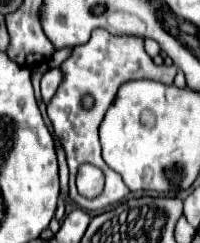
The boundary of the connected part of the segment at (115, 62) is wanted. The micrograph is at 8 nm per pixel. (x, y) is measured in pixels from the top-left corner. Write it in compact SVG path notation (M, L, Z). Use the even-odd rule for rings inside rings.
M97 28L97 30L93 30L91 40L87 44L75 46L71 50L71 56L61 64L61 72L63 72L63 80L59 84L57 94L53 96L53 100L47 106L47 114L49 114L49 120L53 124L55 136L61 140L61 146L63 146L65 156L67 156L71 200L75 204L79 204L83 210L97 212L97 210L109 208L113 204L119 204L131 192L125 186L125 182L119 178L119 174L105 166L105 162L101 158L101 142L99 142L99 126L105 118L105 112L113 104L119 86L129 82L129 80L143 80L143 78L157 80L163 84L173 84L177 70L175 70L175 66L165 66L165 64L157 66L153 62L153 58L145 52L145 40L143 38L139 38L139 36L113 36L105 28ZM87 96L93 98L93 108L85 108L83 98L87 98ZM83 162L89 162L89 164L93 164L105 172L105 190L101 196L97 196L93 200L83 198L75 188L75 174L77 174L79 164L83 164Z

